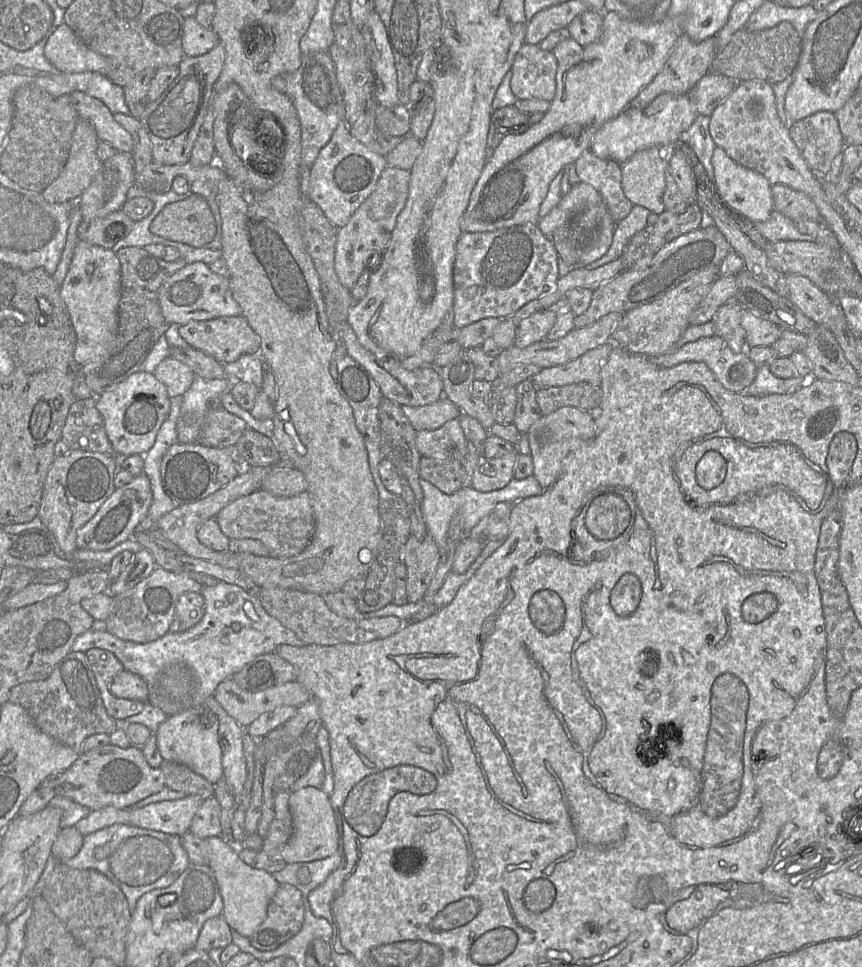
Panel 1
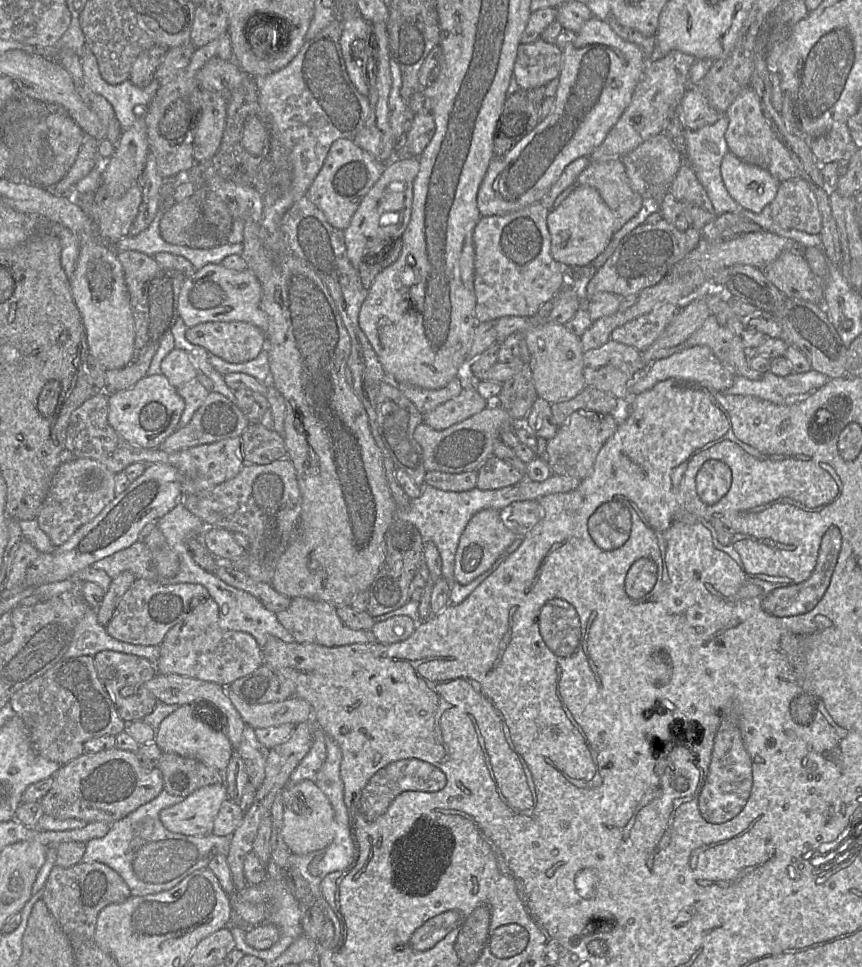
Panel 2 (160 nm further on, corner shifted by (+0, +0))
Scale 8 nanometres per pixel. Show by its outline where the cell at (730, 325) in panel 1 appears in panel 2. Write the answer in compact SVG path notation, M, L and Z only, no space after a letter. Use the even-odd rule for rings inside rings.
M709 315L703 325L685 341L686 348L709 347L719 361L735 376L760 380L764 373L749 366L750 352L729 329L721 326L714 315Z

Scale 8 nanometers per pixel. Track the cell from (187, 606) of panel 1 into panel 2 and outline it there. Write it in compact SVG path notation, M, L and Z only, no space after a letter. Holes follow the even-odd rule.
M211 597L199 603L174 625L166 633L159 648L157 674L178 674L223 687L228 687L236 679L252 673L263 664L261 648L252 635L220 628L218 605Z

